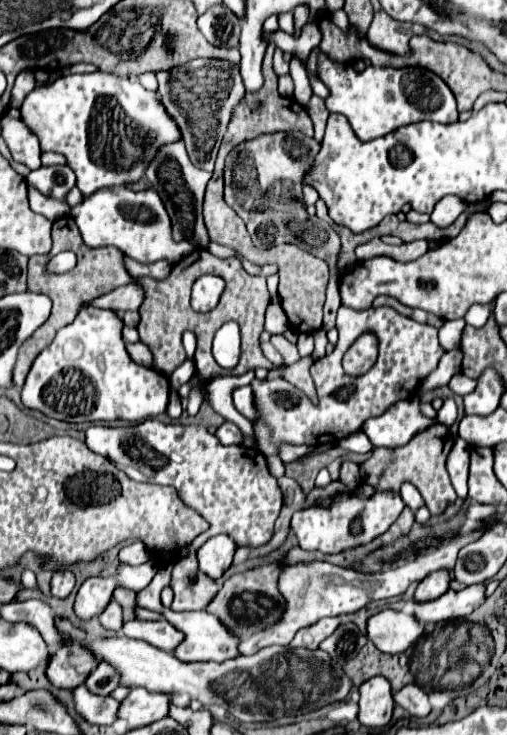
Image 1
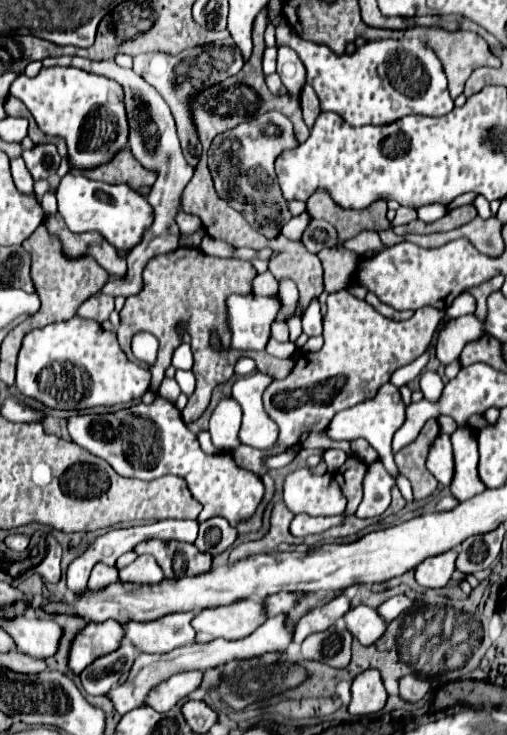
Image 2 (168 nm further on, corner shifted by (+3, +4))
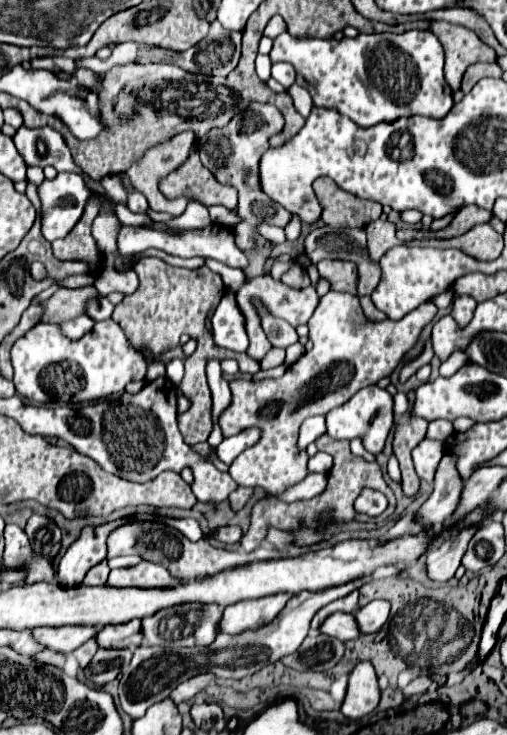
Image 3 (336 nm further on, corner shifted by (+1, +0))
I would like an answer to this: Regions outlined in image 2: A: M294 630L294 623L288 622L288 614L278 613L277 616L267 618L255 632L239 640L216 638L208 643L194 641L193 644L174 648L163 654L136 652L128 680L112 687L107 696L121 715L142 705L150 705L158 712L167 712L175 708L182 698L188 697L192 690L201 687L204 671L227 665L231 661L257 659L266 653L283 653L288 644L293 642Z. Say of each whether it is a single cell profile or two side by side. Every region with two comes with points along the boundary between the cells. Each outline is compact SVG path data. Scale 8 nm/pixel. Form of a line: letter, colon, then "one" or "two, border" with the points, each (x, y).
A: two, border (203, 672), (200, 670), (186, 670), (172, 674), (148, 694), (144, 702), (145, 704)

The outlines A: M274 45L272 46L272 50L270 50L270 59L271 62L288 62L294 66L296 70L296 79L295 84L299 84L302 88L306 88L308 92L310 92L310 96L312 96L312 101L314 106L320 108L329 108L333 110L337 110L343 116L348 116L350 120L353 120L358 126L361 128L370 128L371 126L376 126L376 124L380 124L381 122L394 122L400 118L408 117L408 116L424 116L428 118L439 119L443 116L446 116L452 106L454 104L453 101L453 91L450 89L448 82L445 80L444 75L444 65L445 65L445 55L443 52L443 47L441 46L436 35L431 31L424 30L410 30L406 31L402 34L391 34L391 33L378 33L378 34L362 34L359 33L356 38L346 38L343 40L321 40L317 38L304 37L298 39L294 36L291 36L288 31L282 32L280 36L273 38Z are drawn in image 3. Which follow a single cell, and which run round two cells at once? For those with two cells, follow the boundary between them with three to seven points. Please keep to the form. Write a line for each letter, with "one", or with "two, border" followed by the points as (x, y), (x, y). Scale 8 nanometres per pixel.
A: one

